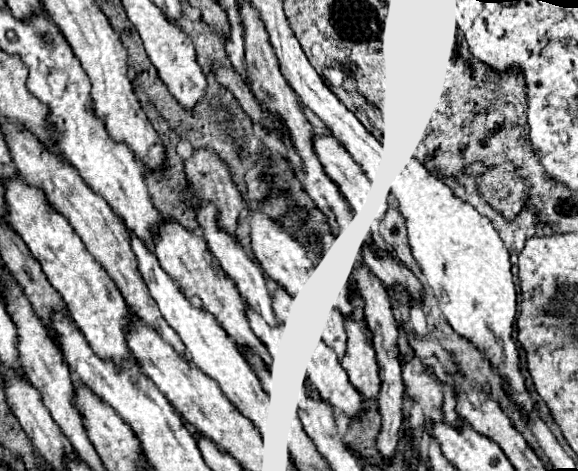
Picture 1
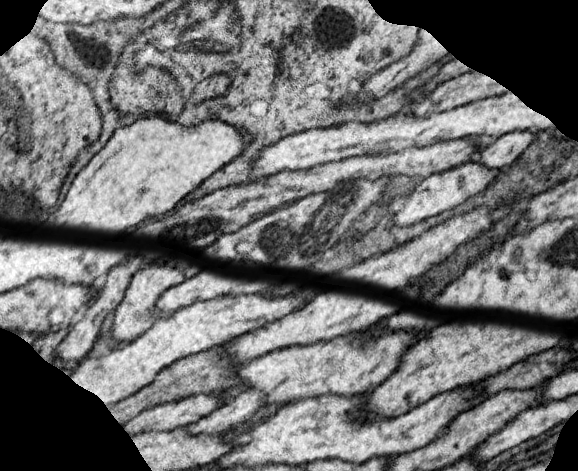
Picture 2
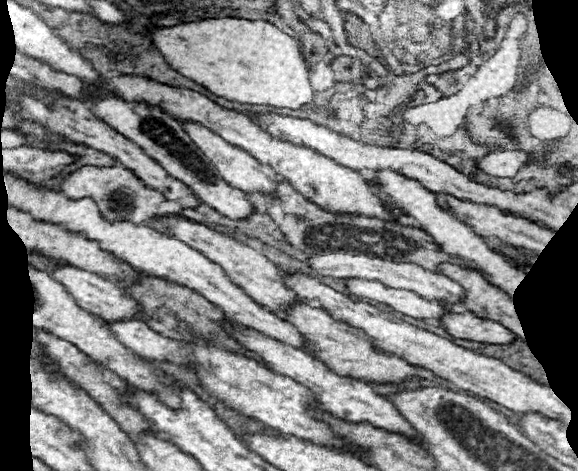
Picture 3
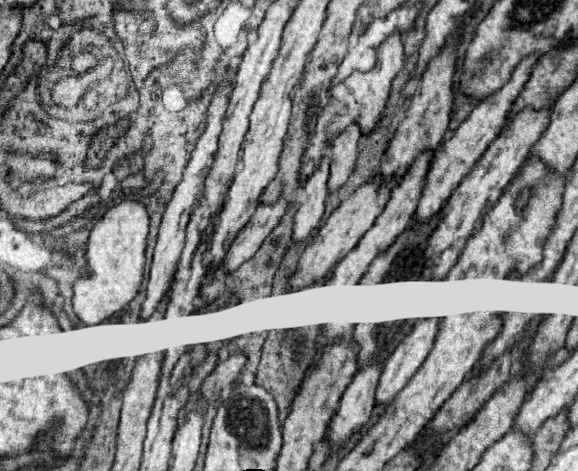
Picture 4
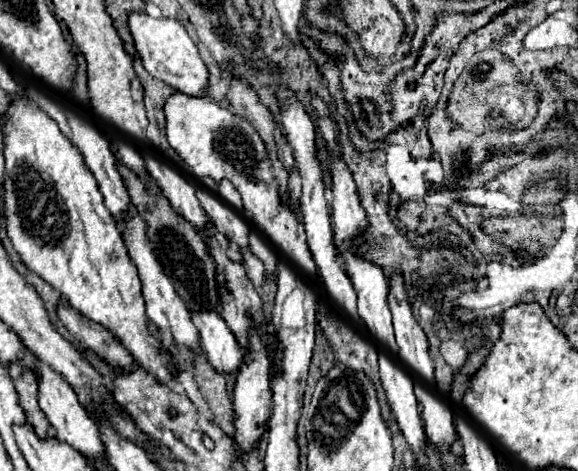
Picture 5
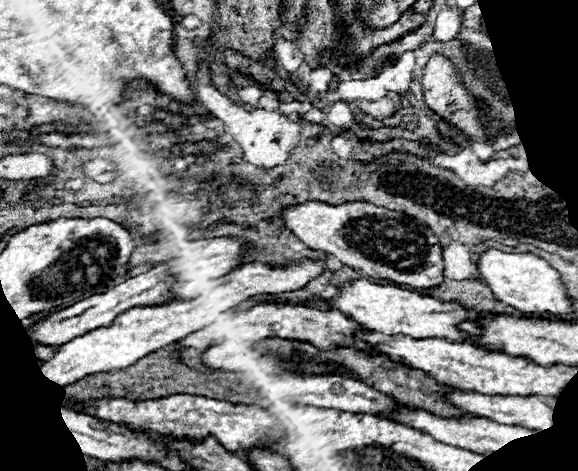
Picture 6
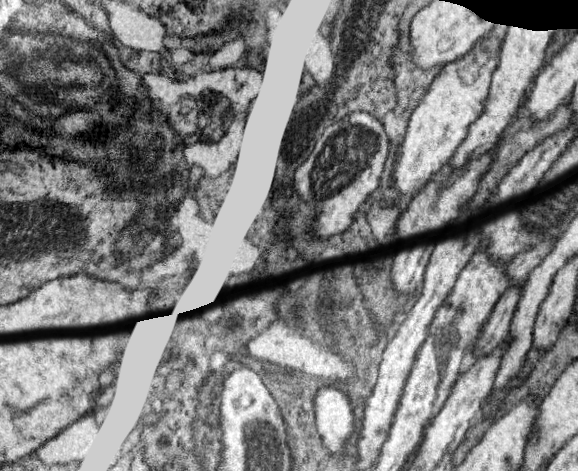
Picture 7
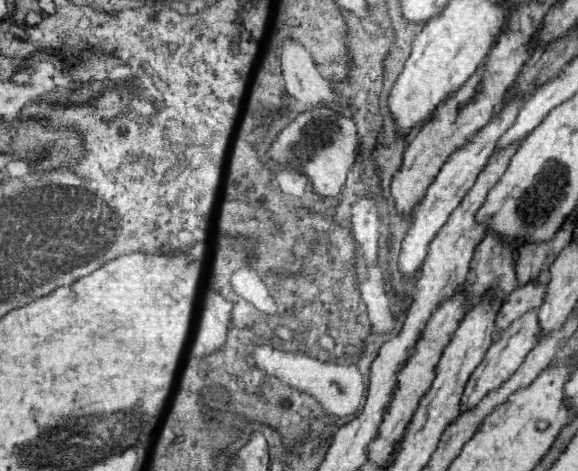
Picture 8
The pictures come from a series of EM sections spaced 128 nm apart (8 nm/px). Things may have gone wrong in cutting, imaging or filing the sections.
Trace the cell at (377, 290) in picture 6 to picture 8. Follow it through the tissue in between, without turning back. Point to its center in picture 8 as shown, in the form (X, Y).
(446, 53)

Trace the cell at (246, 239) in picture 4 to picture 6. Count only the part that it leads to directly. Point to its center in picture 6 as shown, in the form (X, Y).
(388, 245)

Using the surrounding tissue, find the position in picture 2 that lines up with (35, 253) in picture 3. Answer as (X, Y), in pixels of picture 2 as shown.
(135, 420)

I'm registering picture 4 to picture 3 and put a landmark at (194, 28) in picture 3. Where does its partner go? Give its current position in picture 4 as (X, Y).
(75, 305)

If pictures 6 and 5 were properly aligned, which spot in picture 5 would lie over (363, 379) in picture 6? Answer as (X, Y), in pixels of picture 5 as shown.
(137, 188)

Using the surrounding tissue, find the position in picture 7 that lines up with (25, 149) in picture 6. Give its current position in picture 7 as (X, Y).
(130, 453)

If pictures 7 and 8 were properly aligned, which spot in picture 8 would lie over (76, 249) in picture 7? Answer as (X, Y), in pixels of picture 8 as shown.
(98, 239)

